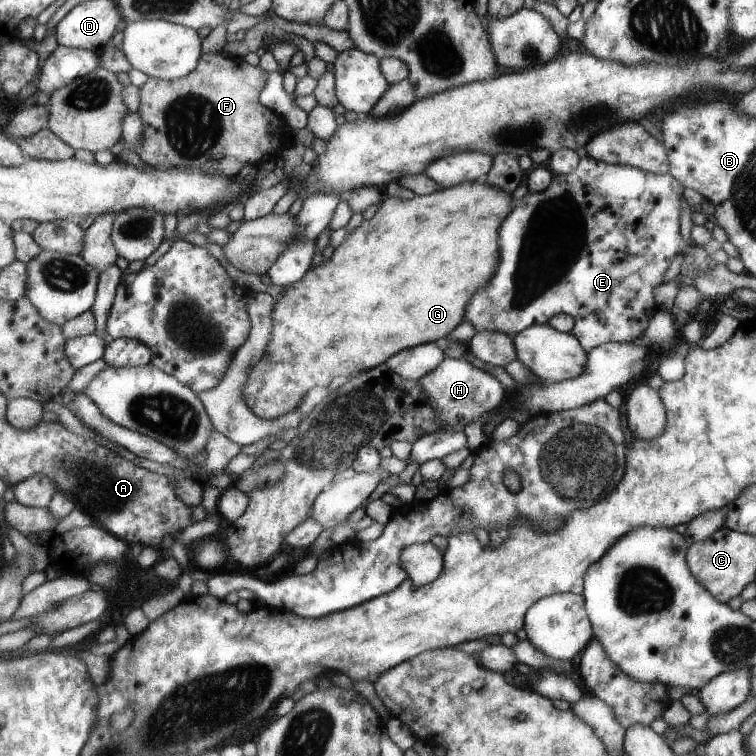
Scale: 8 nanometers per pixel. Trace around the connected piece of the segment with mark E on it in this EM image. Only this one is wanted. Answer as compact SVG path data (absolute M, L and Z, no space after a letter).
M588 156L580 159L570 174L553 174L544 192L525 195L504 220L499 231L499 244L504 240L499 267L490 282L474 290L463 320L468 320L476 332L502 332L514 337L528 326L548 323L552 316L565 313L575 318L572 332L586 351L610 342L632 343L647 331L656 312L654 288L664 282L664 272L680 252L682 186L669 173L645 172Z

